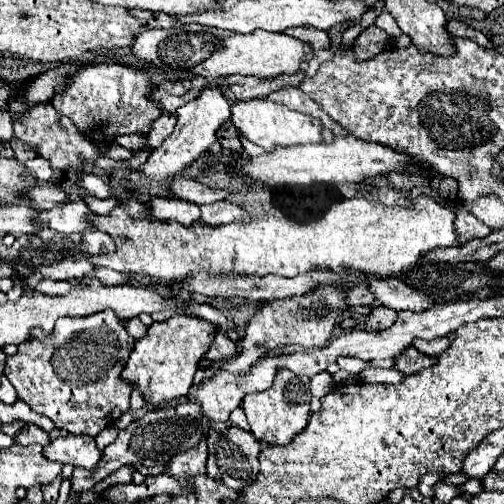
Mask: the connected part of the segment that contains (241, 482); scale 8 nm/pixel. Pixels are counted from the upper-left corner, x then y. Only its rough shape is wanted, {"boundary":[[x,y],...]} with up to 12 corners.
{"boundary":[[230,426],[208,434],[208,472],[242,494],[260,470],[260,442]]}

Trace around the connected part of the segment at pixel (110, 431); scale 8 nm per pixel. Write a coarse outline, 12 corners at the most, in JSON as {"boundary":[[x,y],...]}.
{"boundary":[[116,426],[104,428],[96,436],[98,448],[106,448],[106,444],[114,442],[118,436]]}

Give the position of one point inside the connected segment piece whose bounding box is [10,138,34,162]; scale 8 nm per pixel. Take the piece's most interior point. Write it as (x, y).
(21, 154)

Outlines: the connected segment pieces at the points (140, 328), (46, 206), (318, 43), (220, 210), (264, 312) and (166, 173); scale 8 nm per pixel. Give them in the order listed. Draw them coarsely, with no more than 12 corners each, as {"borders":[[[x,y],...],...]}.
{"borders":[[[130,318],[126,326],[132,338],[142,338],[146,334],[138,318]],[[52,184],[26,194],[38,210],[66,202],[68,196]],[[312,26],[286,28],[294,38],[310,42],[314,50],[330,46],[326,30]],[[228,200],[204,204],[202,222],[210,228],[250,220],[244,206]],[[318,288],[266,302],[242,352],[220,368],[246,372],[282,344],[330,340],[346,292]],[[214,82],[178,108],[174,132],[138,174],[176,176],[218,140],[230,106]]]}

